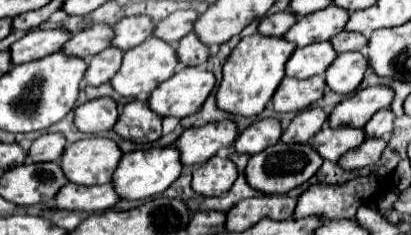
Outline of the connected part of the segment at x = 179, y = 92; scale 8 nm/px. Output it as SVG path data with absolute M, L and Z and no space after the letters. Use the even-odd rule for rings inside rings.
M180 68L172 78L156 86L148 96L148 104L160 116L184 118L200 110L214 84L214 74L208 70Z

